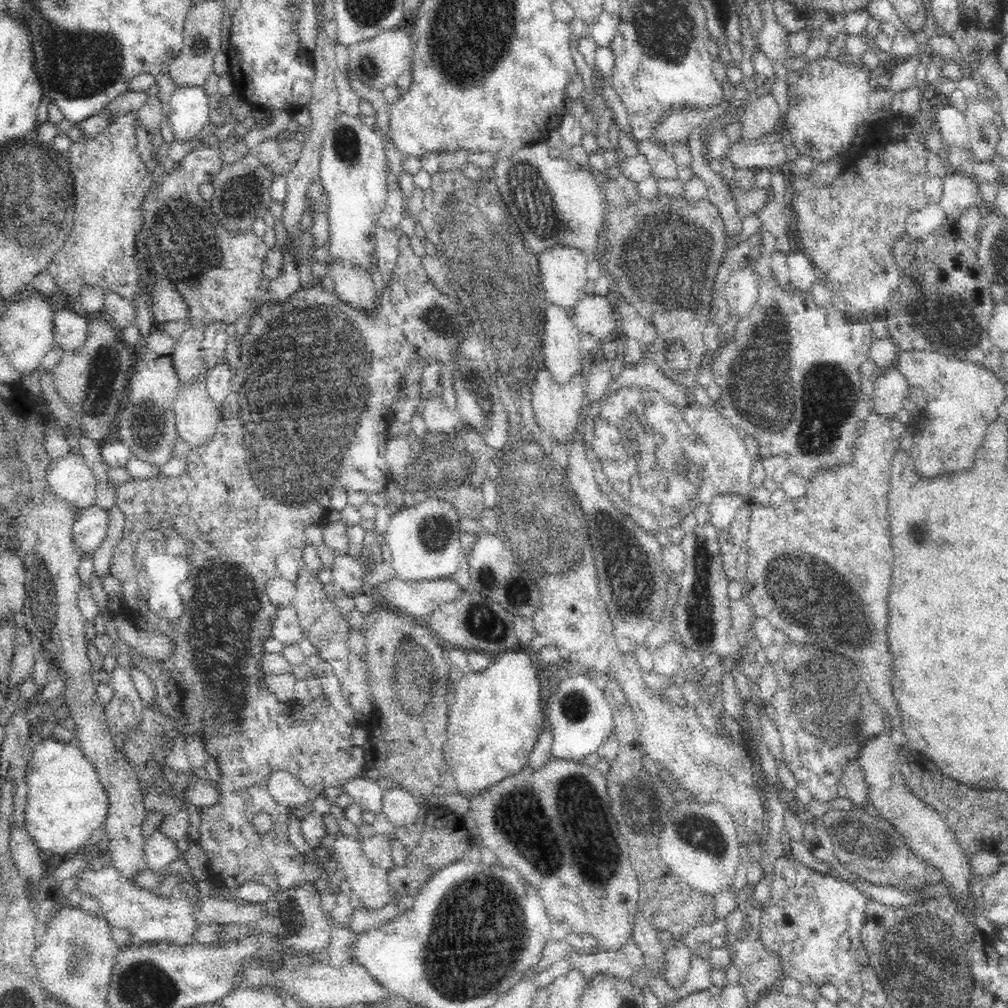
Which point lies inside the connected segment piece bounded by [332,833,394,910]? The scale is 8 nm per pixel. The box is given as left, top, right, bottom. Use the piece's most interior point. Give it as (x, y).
(371, 887)

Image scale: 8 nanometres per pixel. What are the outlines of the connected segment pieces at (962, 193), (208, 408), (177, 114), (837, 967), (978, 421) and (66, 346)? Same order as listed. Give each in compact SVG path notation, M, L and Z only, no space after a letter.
M950 171L942 181L943 195L939 204L947 216L947 222L957 222L962 212L981 205L978 184L972 177Z
M204 379L198 380L190 389L178 390L173 402L174 426L177 434L190 444L190 448L204 446L216 432L216 423L222 415L206 393Z
M176 87L171 94L169 114L165 120L178 144L194 140L204 124L210 122L208 103L208 95L203 88Z
M785 854L772 866L772 875L771 898L761 910L760 938L766 948L780 955L783 975L792 976L802 985L832 984L840 990L858 984L861 964L856 955L862 948L859 932L868 895L846 880L825 876Z
M901 351L894 368L902 373L912 390L919 391L927 399L926 407L910 429L913 435L910 453L916 472L924 478L936 478L940 474L971 468L975 464L976 448L984 440L988 427L999 418L998 407L1006 401L1006 378L998 379L992 371L978 362L948 358L941 352Z
M58 310L53 314L52 329L54 347L65 351L75 351L84 344L88 336L88 320L86 316L78 316L68 310Z

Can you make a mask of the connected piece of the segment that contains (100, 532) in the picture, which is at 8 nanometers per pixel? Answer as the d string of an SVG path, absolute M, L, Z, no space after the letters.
M94 504L90 508L78 510L72 525L72 539L79 549L79 555L94 554L108 534L108 511Z

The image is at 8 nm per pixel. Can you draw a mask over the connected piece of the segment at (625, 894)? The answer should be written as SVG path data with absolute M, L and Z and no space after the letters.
M549 757L540 768L527 765L517 774L505 777L504 780L490 786L477 798L471 800L469 812L475 818L477 833L482 836L484 846L490 848L495 854L496 864L500 867L512 869L522 878L528 880L528 883L535 888L542 899L549 920L568 924L570 934L590 934L596 938L598 950L612 951L616 950L626 939L631 938L633 914L637 911L637 900L639 899L639 886L636 883L636 873L632 870L630 860L628 860L628 850L626 850L624 838L620 836L620 830L616 826L616 818L612 816L610 798L608 798L606 790L608 790L607 776L594 766L588 766L588 764L582 764L582 762L574 760L560 760Z

